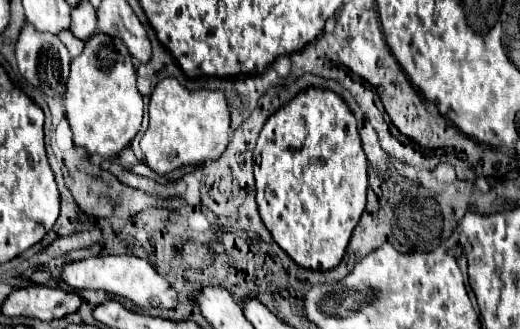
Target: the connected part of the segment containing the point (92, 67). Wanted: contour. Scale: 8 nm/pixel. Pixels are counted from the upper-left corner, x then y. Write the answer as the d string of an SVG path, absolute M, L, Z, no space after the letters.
M97 33L87 43L79 57L71 61L71 75L65 91L67 121L77 147L87 155L117 157L139 133L143 121L143 97L137 91L137 73L133 57L121 39Z

